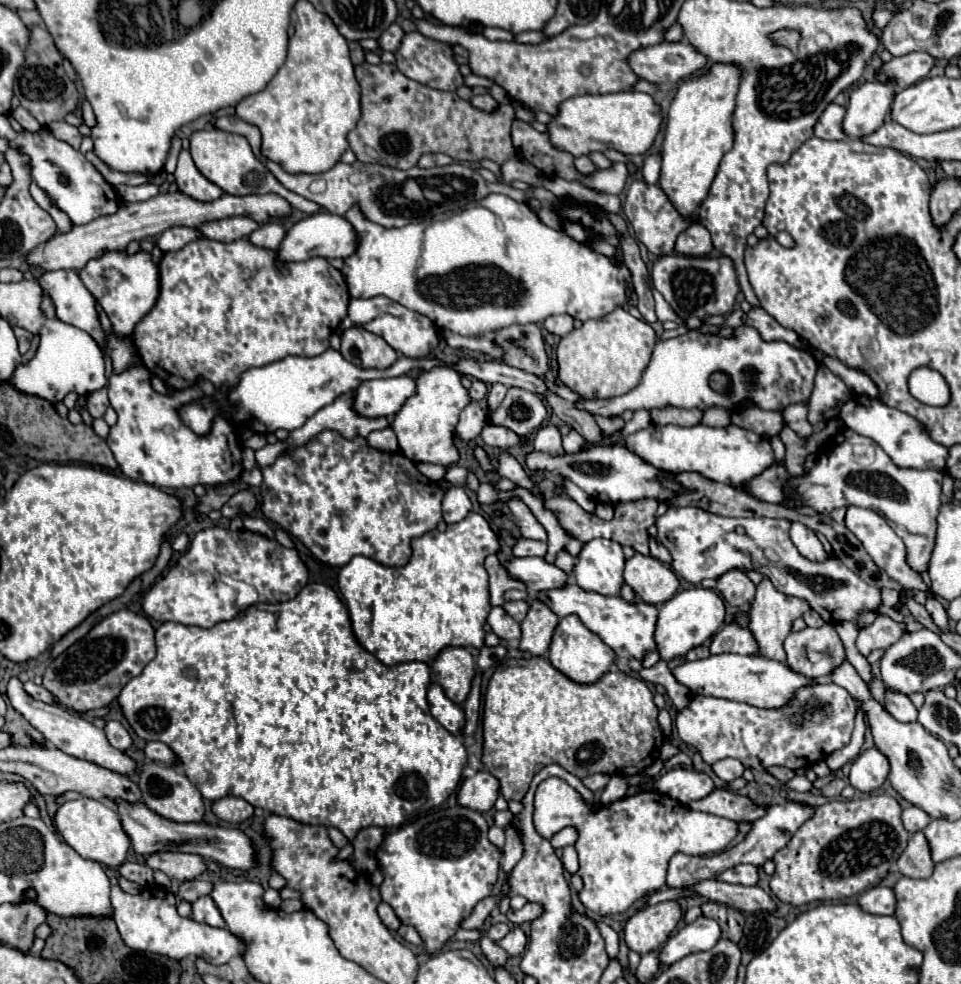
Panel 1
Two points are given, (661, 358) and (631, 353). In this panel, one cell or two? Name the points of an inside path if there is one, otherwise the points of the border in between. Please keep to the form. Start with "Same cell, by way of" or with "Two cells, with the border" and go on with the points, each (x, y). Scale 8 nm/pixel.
Two cells, with the border (603, 400), (625, 395), (640, 384), (644, 369), (646, 369), (652, 358), (652, 353), (658, 339)

